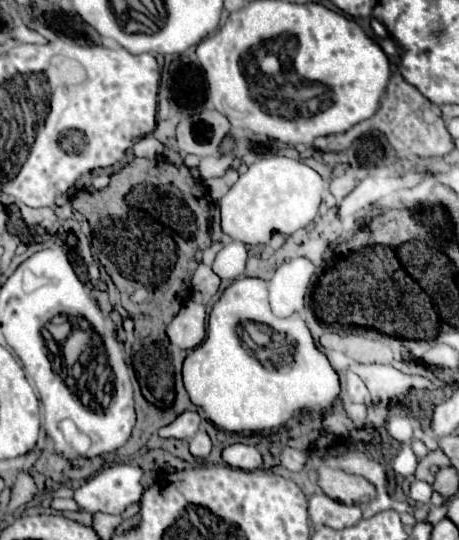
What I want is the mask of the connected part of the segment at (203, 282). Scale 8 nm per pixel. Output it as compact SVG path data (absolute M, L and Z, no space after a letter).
M200 264L194 272L194 278L192 278L192 286L194 290L202 292L204 296L214 296L220 288L220 276L206 264Z

